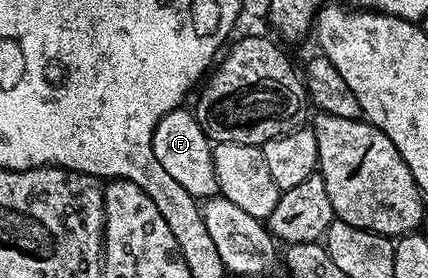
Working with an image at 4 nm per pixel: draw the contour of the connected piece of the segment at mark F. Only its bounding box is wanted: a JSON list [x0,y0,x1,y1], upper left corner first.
[152,108,218,200]

